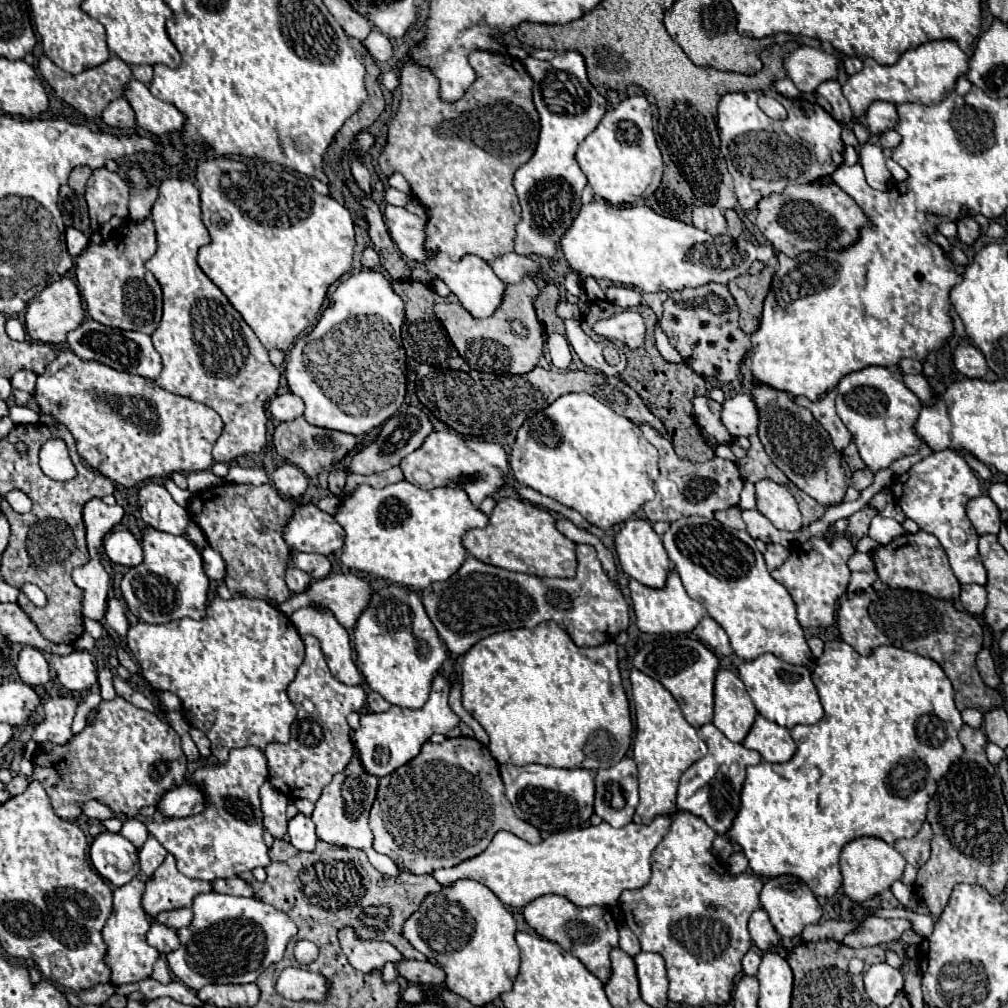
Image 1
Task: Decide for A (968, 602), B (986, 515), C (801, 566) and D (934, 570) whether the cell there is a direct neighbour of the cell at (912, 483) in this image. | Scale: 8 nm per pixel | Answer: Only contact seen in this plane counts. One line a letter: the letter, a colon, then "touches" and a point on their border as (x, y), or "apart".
A: touches (973, 582)
B: touches (967, 515)
C: apart
D: touches (944, 551)

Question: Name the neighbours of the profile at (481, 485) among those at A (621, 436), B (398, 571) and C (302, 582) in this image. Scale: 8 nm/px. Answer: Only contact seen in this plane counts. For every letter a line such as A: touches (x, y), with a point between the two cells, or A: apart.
A: touches (508, 462)
B: touches (444, 485)
C: apart

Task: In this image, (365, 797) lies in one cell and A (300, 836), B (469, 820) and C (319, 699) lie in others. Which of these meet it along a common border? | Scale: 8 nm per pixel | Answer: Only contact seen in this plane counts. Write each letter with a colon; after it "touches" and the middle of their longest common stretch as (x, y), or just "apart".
A: touches (314, 827)
B: touches (372, 832)
C: touches (333, 775)

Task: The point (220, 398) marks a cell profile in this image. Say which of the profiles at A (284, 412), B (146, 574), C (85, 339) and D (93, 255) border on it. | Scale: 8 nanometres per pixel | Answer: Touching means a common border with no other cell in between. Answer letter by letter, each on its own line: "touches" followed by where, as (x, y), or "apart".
A: touches (270, 399)
B: apart
C: touches (159, 356)
D: touches (155, 276)

